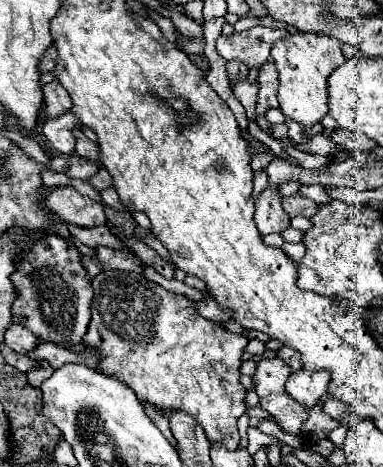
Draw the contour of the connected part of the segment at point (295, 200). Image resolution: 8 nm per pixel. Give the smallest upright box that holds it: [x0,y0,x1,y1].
[282,194,318,218]

